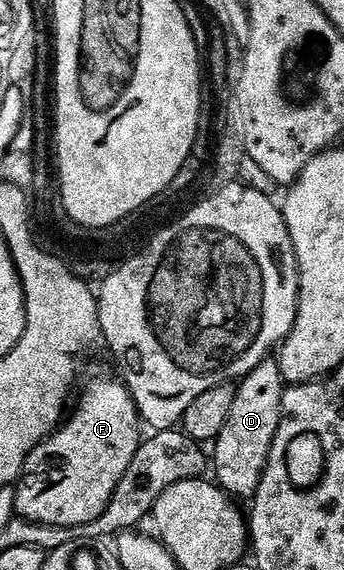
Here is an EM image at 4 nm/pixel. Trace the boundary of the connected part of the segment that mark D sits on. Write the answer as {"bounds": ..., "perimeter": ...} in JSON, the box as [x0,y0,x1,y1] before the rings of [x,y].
{"bounds":[212,355,284,498],"perimeter":[[[267,355],[252,371],[248,371],[237,382],[232,407],[224,427],[220,427],[218,436],[212,442],[212,473],[234,497],[253,498],[260,483],[262,468],[266,465],[276,427],[280,423],[280,399],[284,382],[277,360]]]}

